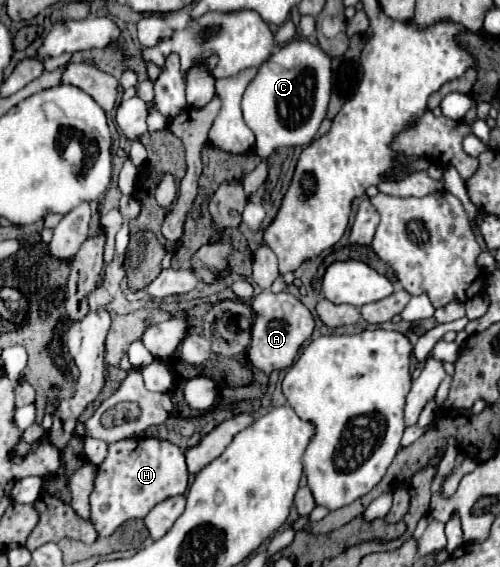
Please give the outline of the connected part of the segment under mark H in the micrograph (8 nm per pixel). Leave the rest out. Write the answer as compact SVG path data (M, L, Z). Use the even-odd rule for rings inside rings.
M130 438L108 446L108 456L98 466L94 492L90 496L90 520L100 536L110 536L122 522L146 518L146 514L162 500L184 494L188 488L188 468L184 452L164 440Z

